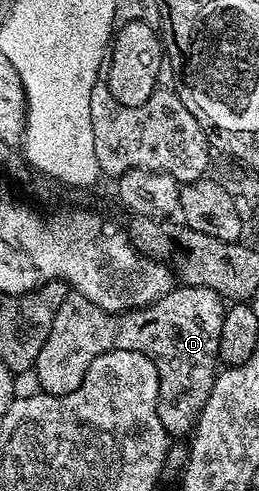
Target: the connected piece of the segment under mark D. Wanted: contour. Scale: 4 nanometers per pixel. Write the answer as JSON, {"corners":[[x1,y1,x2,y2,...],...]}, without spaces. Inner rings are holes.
{"corners":[[178,286,155,304,132,312,100,310,96,302,88,302,88,298,71,291,64,302,60,302,60,310,54,312,52,330,36,358,33,370,45,395,63,396,72,394,72,390,82,385,88,366,92,366,100,354,116,350,144,354,158,371,159,401,166,402,173,396,183,400,182,408,161,409,163,426,168,430,179,428,189,433,195,427,198,413,206,405,220,364,220,326,224,326,226,310,223,297,210,288]]}

